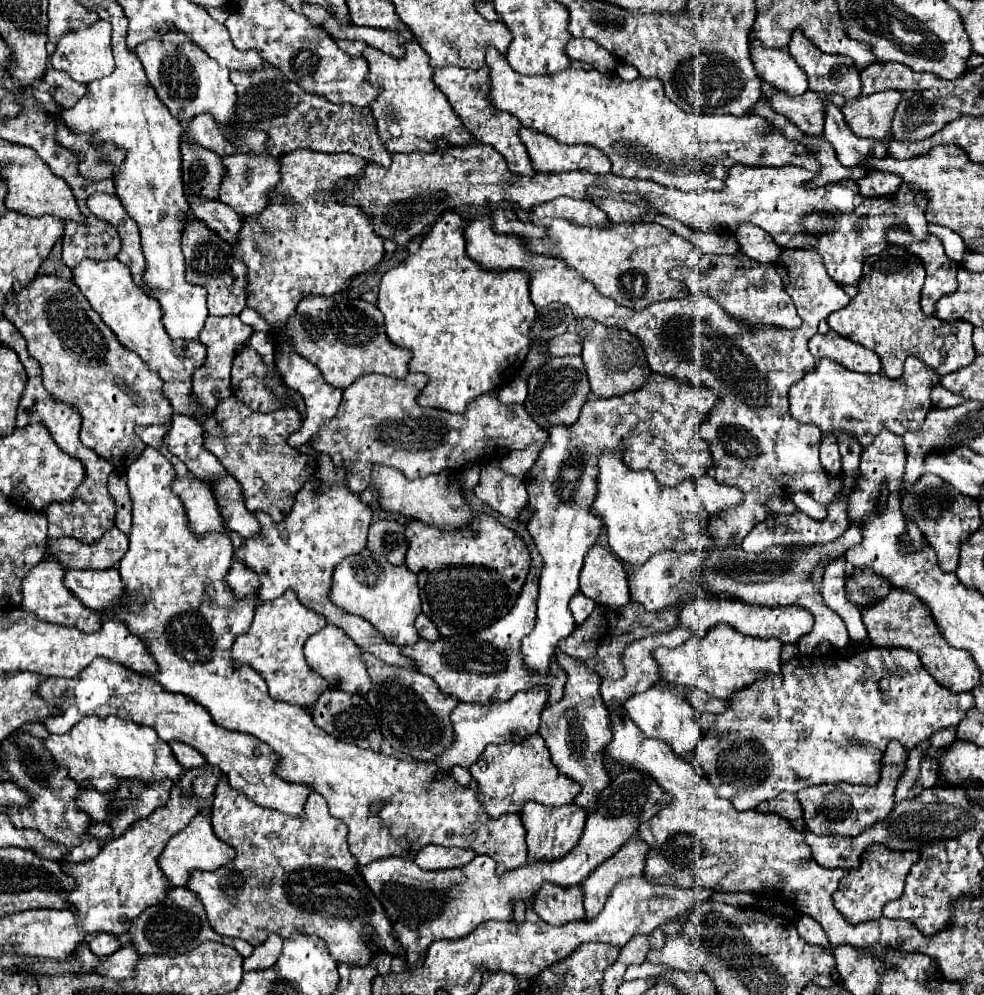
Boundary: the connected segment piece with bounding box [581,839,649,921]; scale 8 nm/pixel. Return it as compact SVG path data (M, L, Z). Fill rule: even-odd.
M631 839L625 843L613 857L603 861L583 883L583 907L587 921L595 919L597 913L603 909L609 891L621 879L641 875L645 869L645 855L649 847L641 839Z

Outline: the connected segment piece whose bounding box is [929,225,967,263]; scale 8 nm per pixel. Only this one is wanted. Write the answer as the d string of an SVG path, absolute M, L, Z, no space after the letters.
M929 225L929 233L937 235L945 243L945 253L947 253L949 259L953 259L957 263L963 259L963 253L965 253L967 247L965 247L963 239L955 231L951 231L947 227L941 227L941 225Z

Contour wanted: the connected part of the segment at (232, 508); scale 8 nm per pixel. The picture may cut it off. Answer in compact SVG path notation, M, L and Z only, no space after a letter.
M225 477L215 487L223 517L227 517L227 527L241 537L253 537L259 533L259 521L245 509L239 483L233 477Z

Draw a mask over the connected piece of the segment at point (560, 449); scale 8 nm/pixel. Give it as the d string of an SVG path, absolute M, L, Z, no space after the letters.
M653 373L645 387L639 391L611 397L611 399L593 399L589 405L583 405L579 421L573 427L551 427L549 429L549 447L539 453L535 465L525 475L525 485L529 491L527 509L531 509L531 517L527 521L527 529L543 557L543 569L539 579L539 601L537 601L537 619L535 629L523 639L521 653L523 665L529 673L549 675L549 661L557 651L561 639L569 637L575 631L575 621L569 609L571 597L579 591L579 571L583 567L583 557L589 547L595 543L601 531L601 519L595 517L589 507L595 499L595 477L597 477L597 457L605 447L623 447L623 461L633 471L649 469L657 475L663 485L677 485L683 479L695 479L703 475L709 467L713 467L711 451L705 441L697 435L697 427L711 411L711 405L717 405L717 395L707 387L691 387L679 383L671 377L661 377Z

